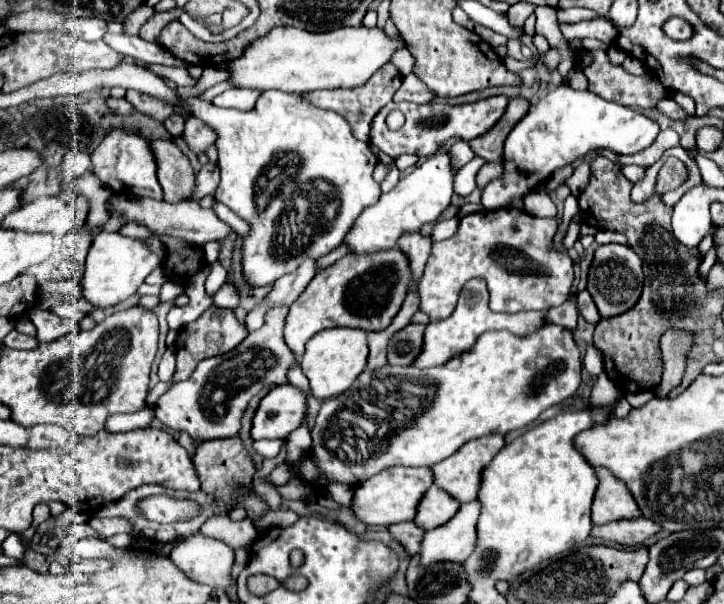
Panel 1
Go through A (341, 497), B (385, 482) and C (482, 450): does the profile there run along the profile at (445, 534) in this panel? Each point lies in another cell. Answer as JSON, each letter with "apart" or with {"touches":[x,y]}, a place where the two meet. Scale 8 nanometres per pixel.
{"A":"apart","B":"apart","C":{"touches":[468,502]}}

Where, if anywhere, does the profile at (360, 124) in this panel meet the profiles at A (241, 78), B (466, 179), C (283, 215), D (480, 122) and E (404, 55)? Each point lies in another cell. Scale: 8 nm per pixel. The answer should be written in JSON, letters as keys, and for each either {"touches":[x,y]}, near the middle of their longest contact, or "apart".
{"A":{"touches":[347,87]},"B":"apart","C":{"touches":[338,115]},"D":{"touches":[373,117]},"E":{"touches":[397,68]}}

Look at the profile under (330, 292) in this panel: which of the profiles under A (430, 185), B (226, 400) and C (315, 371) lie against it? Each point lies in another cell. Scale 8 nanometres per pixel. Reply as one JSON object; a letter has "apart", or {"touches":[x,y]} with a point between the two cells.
{"A":{"touches":[370,254]},"B":{"touches":[284,338]},"C":{"touches":[331,328]}}

